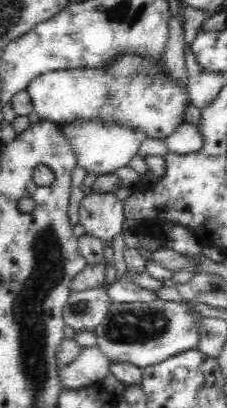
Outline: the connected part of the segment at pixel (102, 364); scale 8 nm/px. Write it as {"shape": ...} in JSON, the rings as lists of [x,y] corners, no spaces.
{"shape":[[[98,347],[85,348],[77,359],[59,368],[63,388],[79,389],[98,384],[108,375],[110,361]]]}

